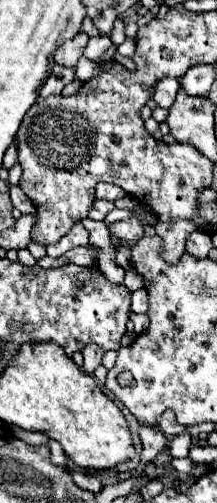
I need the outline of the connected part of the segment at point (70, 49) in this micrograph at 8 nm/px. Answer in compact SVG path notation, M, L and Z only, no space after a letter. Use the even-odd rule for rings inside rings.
M77 33L77 37L65 41L63 45L59 45L55 49L55 63L65 65L65 67L75 67L77 59L83 55L83 49L87 45L87 35L85 33Z

